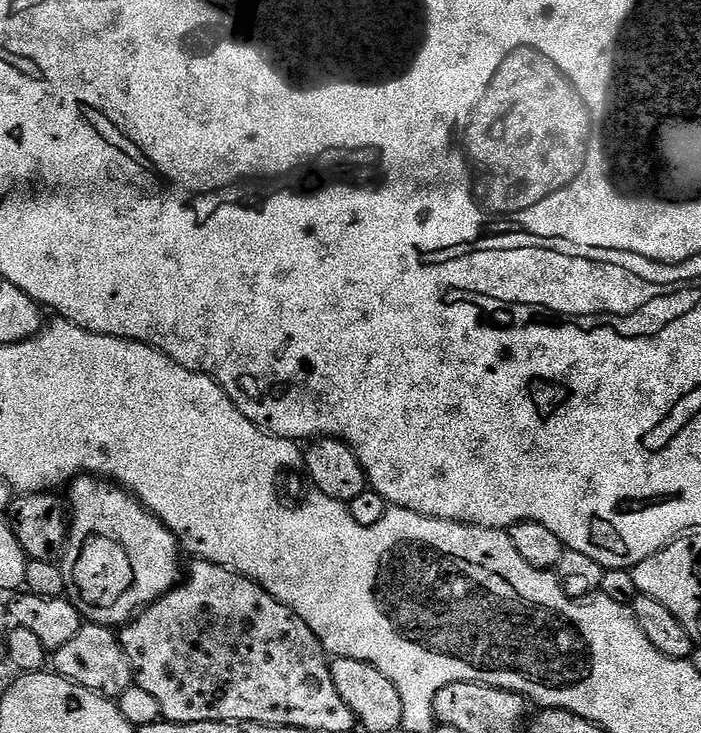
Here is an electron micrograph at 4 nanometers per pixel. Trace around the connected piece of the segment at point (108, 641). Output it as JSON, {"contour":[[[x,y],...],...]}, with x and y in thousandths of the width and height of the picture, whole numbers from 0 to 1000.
{"contour":[[[116,850],[111,865],[106,865],[94,881],[73,891],[71,911],[80,921],[123,941],[138,944],[141,950],[170,952],[191,937],[185,898],[180,898],[170,866],[153,851]]]}

